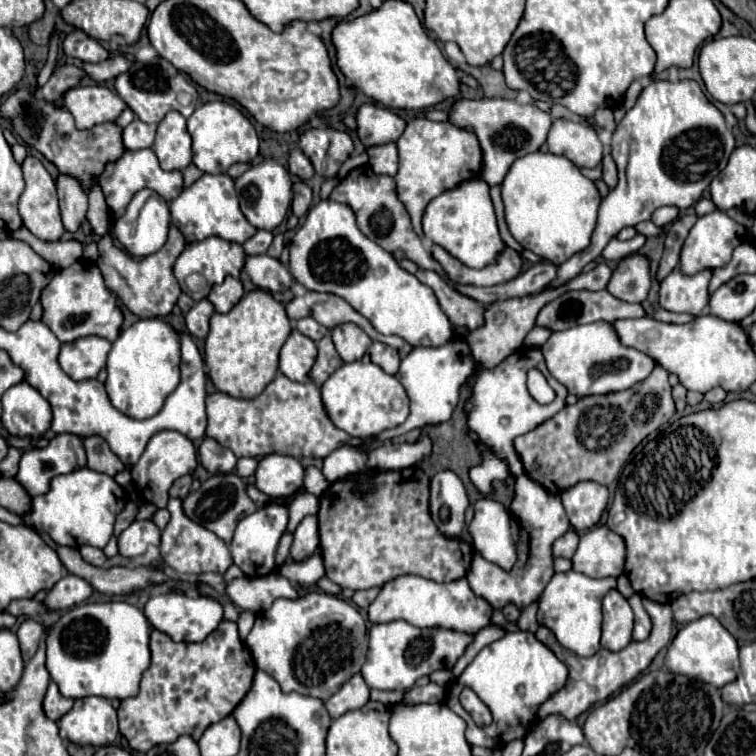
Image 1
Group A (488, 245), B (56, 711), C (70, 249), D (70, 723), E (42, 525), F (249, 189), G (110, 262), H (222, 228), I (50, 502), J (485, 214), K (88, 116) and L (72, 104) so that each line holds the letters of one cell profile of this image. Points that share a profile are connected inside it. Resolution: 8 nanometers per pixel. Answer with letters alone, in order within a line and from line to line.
A J
B
C
D
E I
F
G
H
K L

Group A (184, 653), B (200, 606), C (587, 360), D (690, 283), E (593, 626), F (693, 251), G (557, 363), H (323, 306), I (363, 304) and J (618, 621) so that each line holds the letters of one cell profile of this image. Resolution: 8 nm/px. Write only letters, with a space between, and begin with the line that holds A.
A
B
C G
D
E
F
H
I
J

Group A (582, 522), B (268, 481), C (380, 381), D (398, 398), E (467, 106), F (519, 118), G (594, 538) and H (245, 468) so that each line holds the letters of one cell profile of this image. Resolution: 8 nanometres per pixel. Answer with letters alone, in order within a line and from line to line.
A
B
C D
E F
G
H

